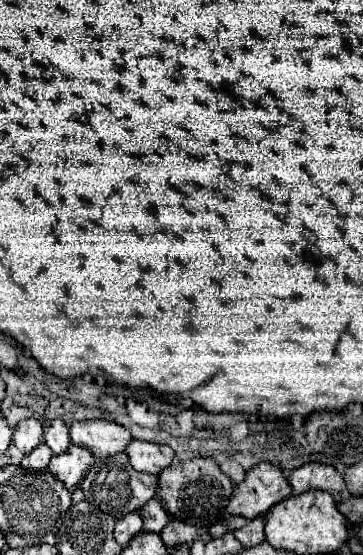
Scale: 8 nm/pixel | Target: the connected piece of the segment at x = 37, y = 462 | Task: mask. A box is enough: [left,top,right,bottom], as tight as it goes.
[24,442,52,470]

